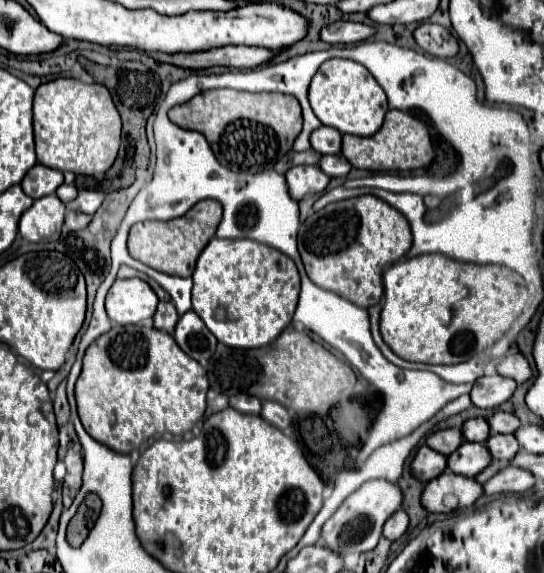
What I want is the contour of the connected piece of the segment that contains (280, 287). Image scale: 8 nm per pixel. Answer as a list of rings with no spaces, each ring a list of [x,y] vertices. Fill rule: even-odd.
[[[213,238],[201,252],[193,272],[193,310],[221,344],[261,348],[271,344],[291,324],[299,290],[295,262],[283,252],[245,238]]]

